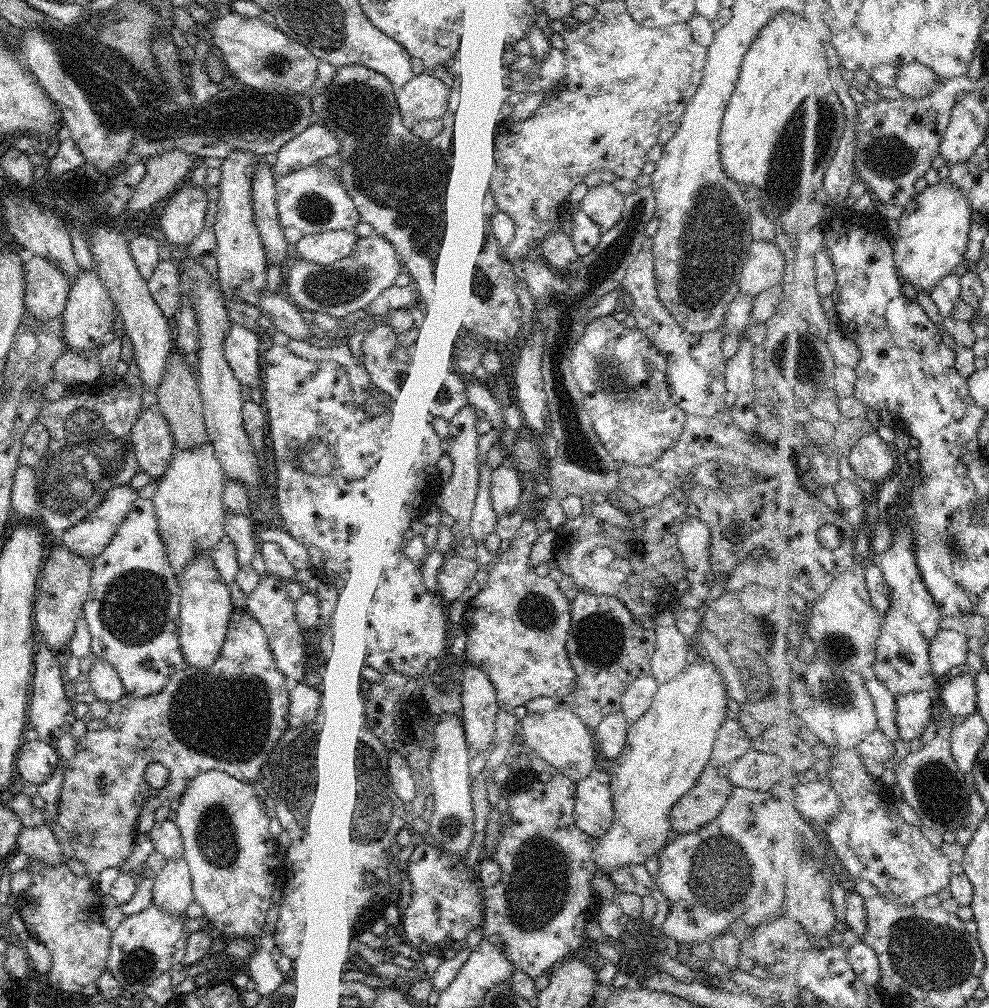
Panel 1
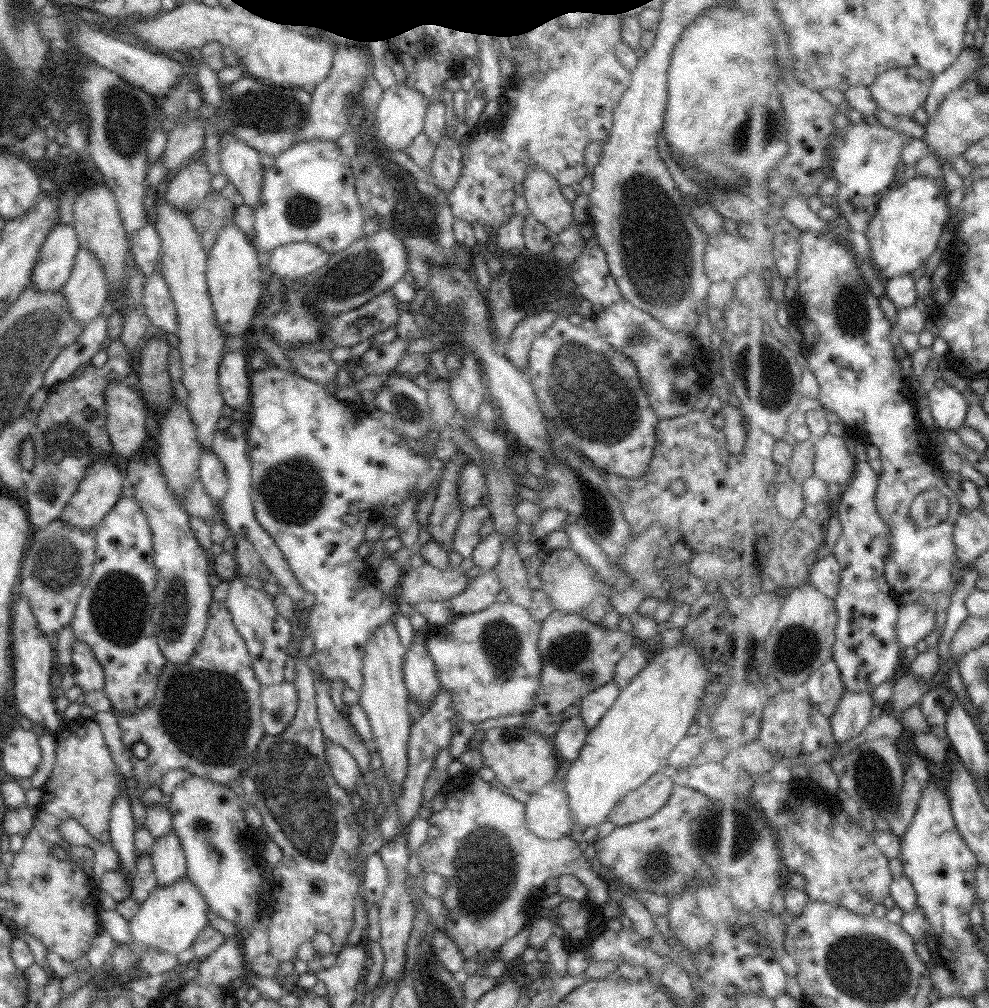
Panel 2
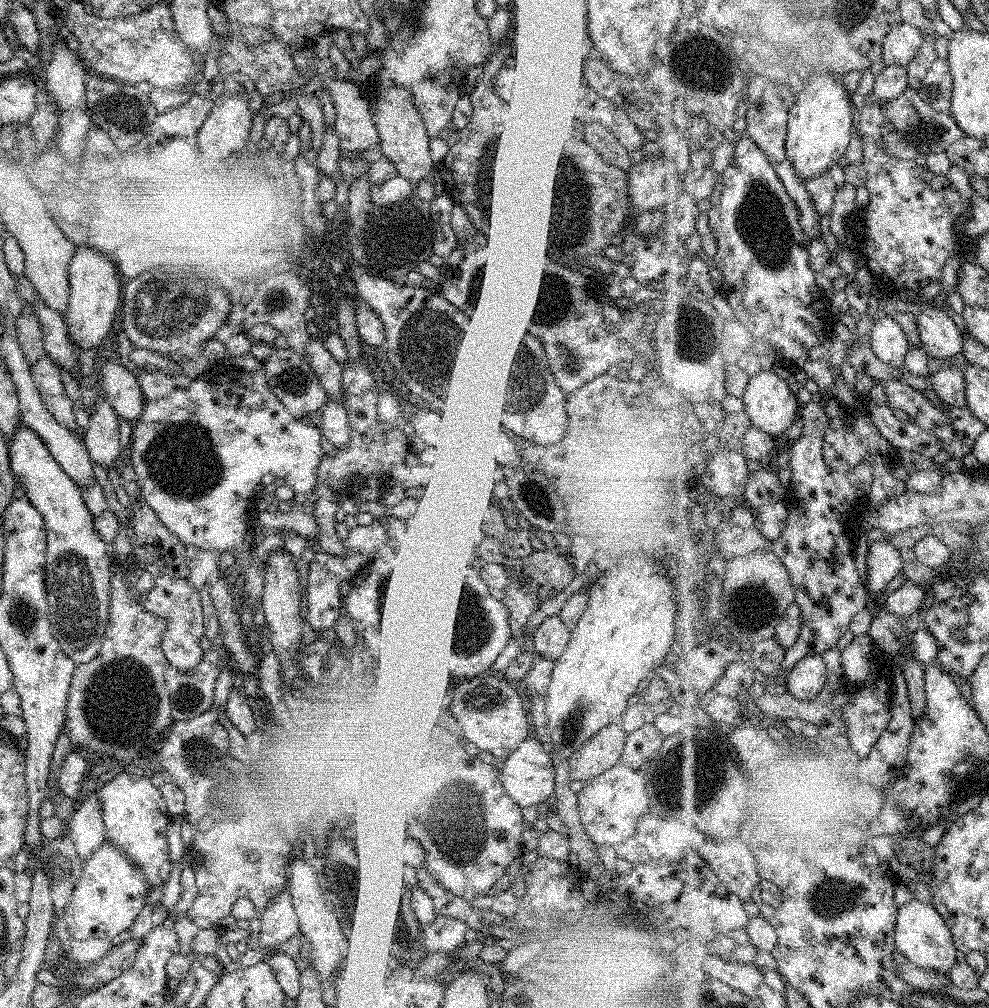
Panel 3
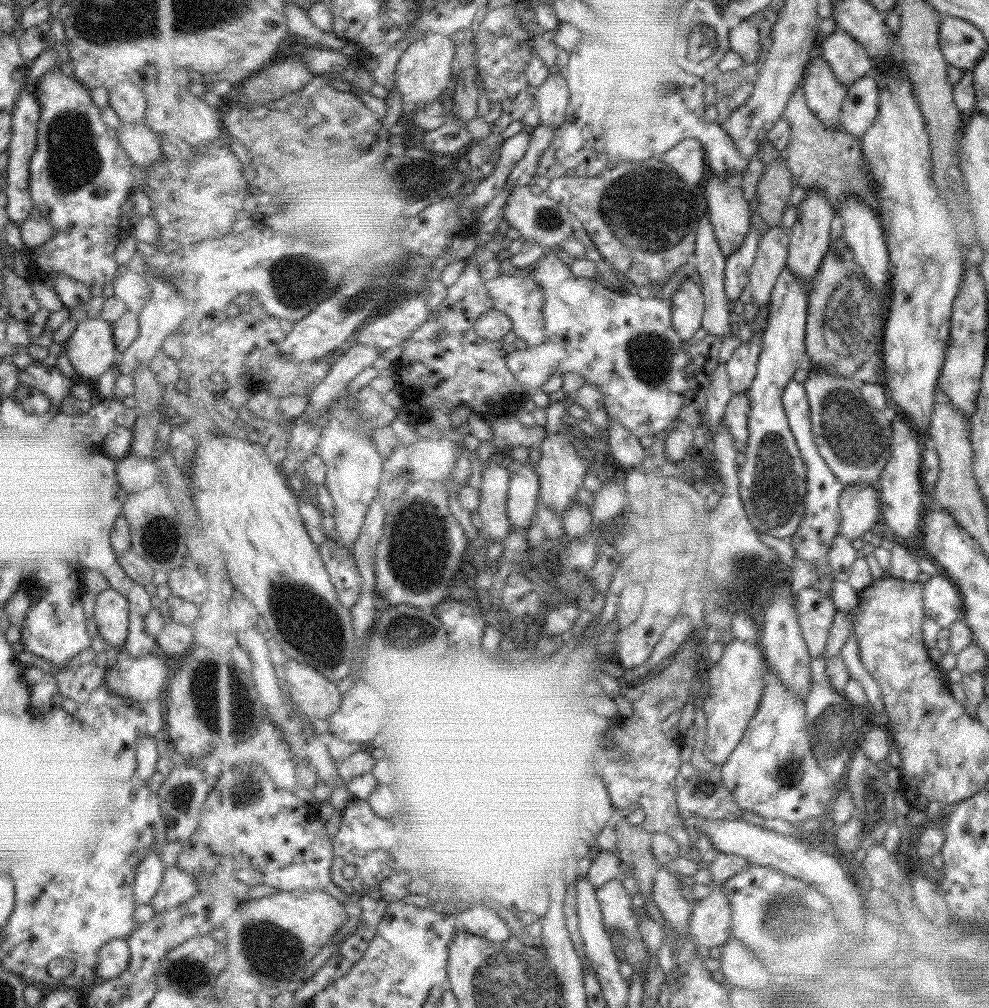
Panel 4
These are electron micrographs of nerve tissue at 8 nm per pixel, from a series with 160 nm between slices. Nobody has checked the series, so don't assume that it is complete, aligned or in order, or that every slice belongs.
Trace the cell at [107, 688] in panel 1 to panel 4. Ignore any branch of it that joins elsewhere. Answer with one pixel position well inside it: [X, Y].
[860, 505]

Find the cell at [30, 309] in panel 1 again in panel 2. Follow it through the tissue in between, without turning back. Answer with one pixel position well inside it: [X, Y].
[54, 256]

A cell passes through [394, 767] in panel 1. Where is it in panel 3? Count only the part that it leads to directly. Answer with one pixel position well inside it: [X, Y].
[238, 710]

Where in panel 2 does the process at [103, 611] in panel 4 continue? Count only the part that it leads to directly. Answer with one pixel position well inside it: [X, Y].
[853, 714]

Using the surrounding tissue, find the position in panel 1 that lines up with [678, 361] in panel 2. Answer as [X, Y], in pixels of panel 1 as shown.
[708, 362]

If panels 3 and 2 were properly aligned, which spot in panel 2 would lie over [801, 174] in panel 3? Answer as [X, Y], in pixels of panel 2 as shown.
[896, 246]

